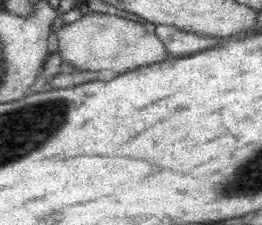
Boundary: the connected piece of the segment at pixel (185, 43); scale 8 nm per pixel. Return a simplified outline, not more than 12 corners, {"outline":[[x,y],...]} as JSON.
{"outline":[[155,26],[165,50],[183,58],[226,42]]}

